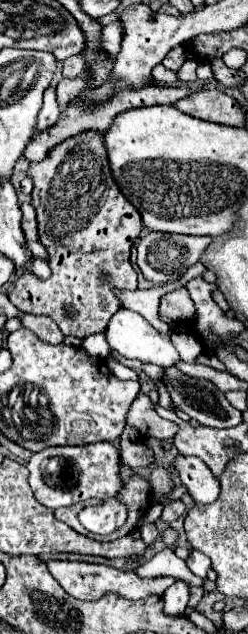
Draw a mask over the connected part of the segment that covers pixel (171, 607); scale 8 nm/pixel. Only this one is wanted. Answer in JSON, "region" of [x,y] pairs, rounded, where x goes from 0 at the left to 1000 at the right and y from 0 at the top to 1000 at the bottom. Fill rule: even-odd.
{"region":[[[738,915],[690,921],[657,937],[657,968],[673,968],[673,972],[738,972],[738,965],[754,959],[754,946],[762,946],[754,921]]]}

